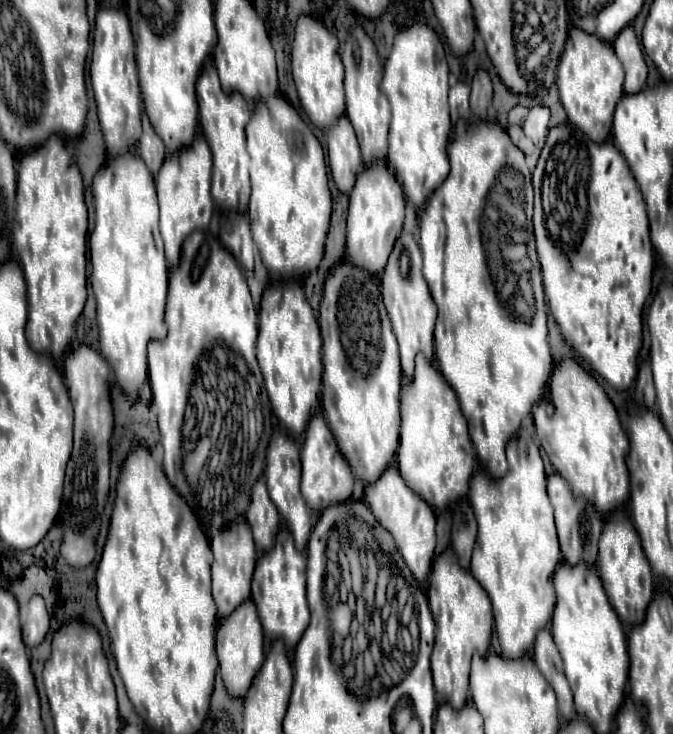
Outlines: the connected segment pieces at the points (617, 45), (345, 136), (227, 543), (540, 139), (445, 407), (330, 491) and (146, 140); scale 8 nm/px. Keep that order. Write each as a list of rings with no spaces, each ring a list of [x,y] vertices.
[[[626,27],[616,37],[612,47],[614,47],[614,51],[616,51],[616,55],[618,55],[618,59],[620,59],[622,67],[624,67],[624,73],[626,73],[624,93],[632,95],[632,93],[642,91],[644,85],[646,85],[648,67],[646,67],[646,61],[644,61],[644,55],[642,55],[642,49],[638,45],[634,29]]]
[[[342,115],[338,123],[326,131],[328,165],[332,179],[340,193],[348,195],[354,187],[356,175],[362,171],[362,157],[352,123]]]
[[[246,523],[232,525],[230,529],[224,529],[216,533],[210,539],[214,563],[212,563],[212,595],[218,605],[218,617],[226,619],[238,605],[242,605],[246,599],[250,599],[250,579],[254,573],[256,563],[256,547],[252,539],[252,531]]]
[[[534,107],[534,109],[530,109],[530,113],[522,125],[524,135],[534,143],[536,151],[540,151],[546,143],[548,119],[550,119],[550,111],[546,107]]]
[[[418,355],[414,381],[402,389],[402,429],[398,447],[398,469],[406,485],[430,503],[430,507],[444,511],[450,503],[460,501],[470,487],[474,473],[474,447],[466,431],[466,419],[460,411],[452,387],[442,375]]]
[[[316,413],[306,429],[306,437],[302,445],[302,483],[300,483],[302,497],[312,511],[322,513],[326,507],[350,499],[352,485],[354,485],[352,469],[348,467],[346,459],[340,455],[332,431],[328,429],[322,413]]]
[[[146,113],[142,117],[142,137],[138,141],[136,153],[142,157],[142,161],[148,165],[150,173],[156,175],[158,169],[162,167],[164,159],[166,159],[166,147],[162,143],[162,139],[156,135],[156,131],[152,129]]]

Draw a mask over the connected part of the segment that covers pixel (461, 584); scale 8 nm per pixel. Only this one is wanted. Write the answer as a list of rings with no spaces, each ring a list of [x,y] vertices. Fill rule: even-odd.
[[[446,551],[440,559],[434,561],[428,587],[428,605],[432,609],[436,623],[436,641],[432,653],[434,687],[440,699],[444,699],[444,703],[450,703],[454,709],[462,709],[470,699],[468,693],[470,659],[474,653],[480,653],[484,657],[490,647],[494,625],[490,599],[486,591],[482,591],[480,583],[458,565],[454,553]]]

